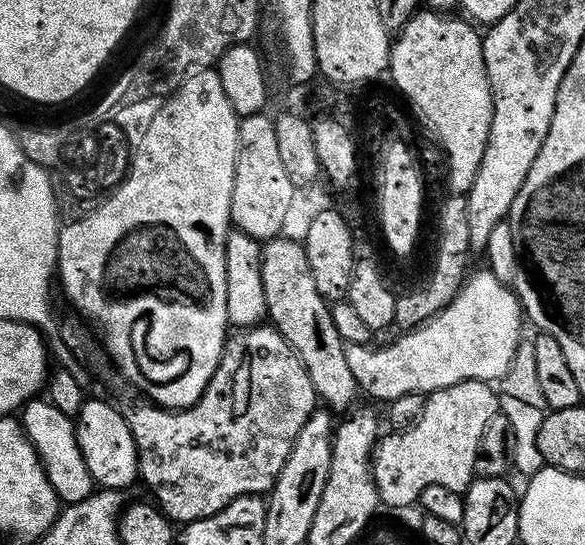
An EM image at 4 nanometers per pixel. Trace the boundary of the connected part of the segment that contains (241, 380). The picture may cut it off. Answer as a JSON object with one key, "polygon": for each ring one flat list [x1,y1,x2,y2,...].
{"polygon":[[271,325,236,329,229,334,228,340,224,343,224,352,214,377,210,377,202,397,192,407,176,410,158,407,151,401,140,402,144,403,138,404,132,412,127,412,126,415,138,453,138,469,140,470,138,479,141,484,144,482,156,494,157,500,155,499,155,502,160,510,164,512,167,519,172,520,173,524,176,525,193,523,199,519,210,517,214,513,226,509,226,505,230,505,230,501,234,501,243,495,267,496,271,492,272,486,278,481,278,473,282,473,282,465,286,465,286,459,290,457,290,451,298,433,302,433,302,425,306,425,306,421,318,407,316,390,302,365,302,361,296,356,294,349,286,341,286,337,282,337,282,333,278,333,276,328]]}

